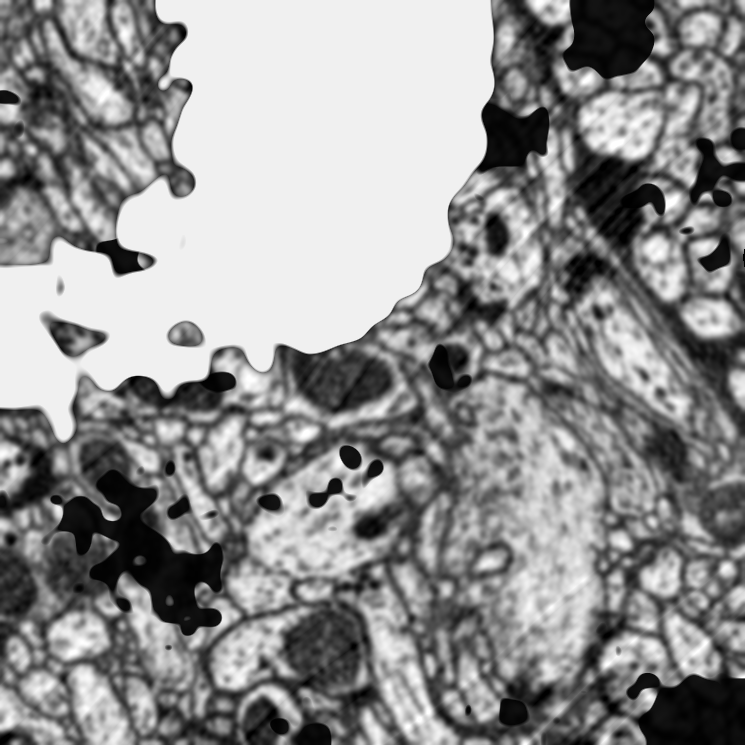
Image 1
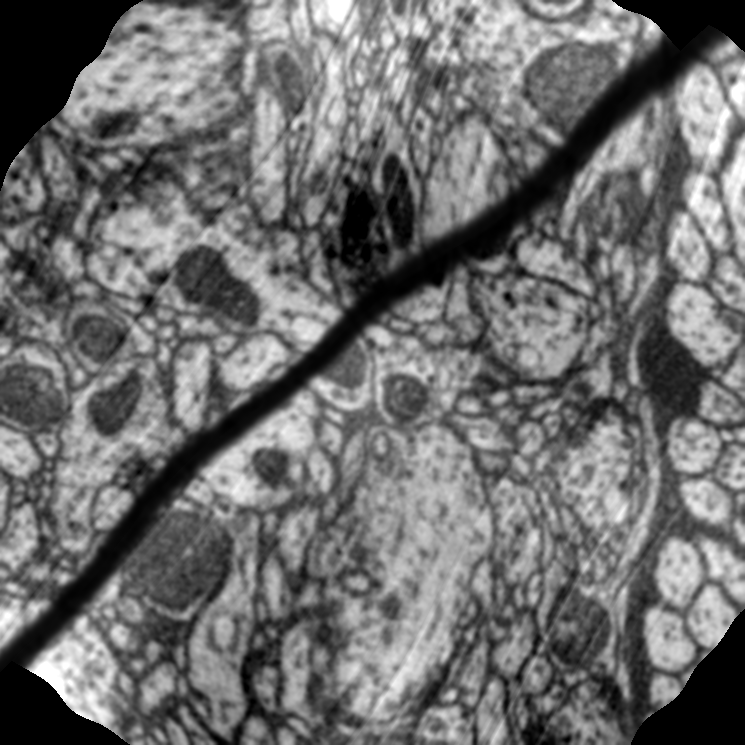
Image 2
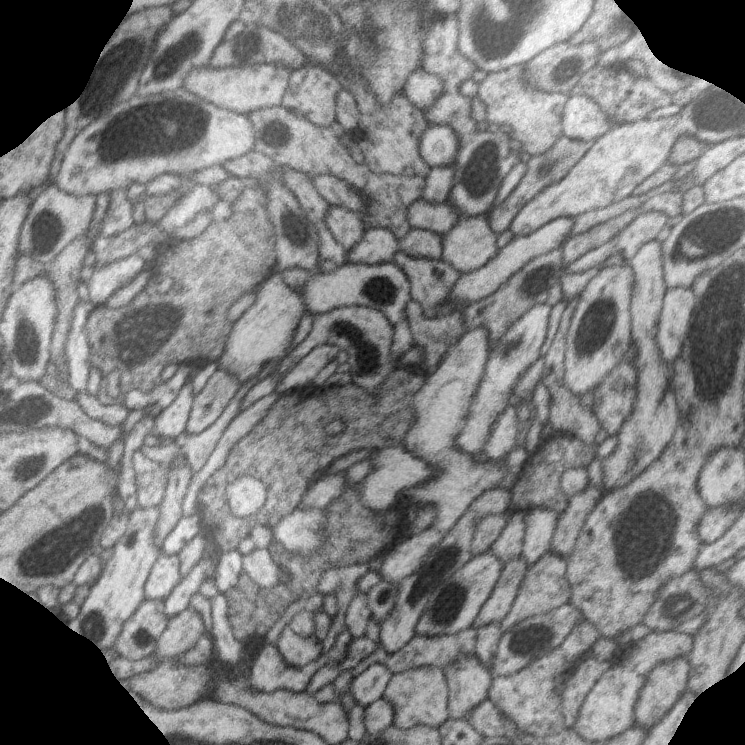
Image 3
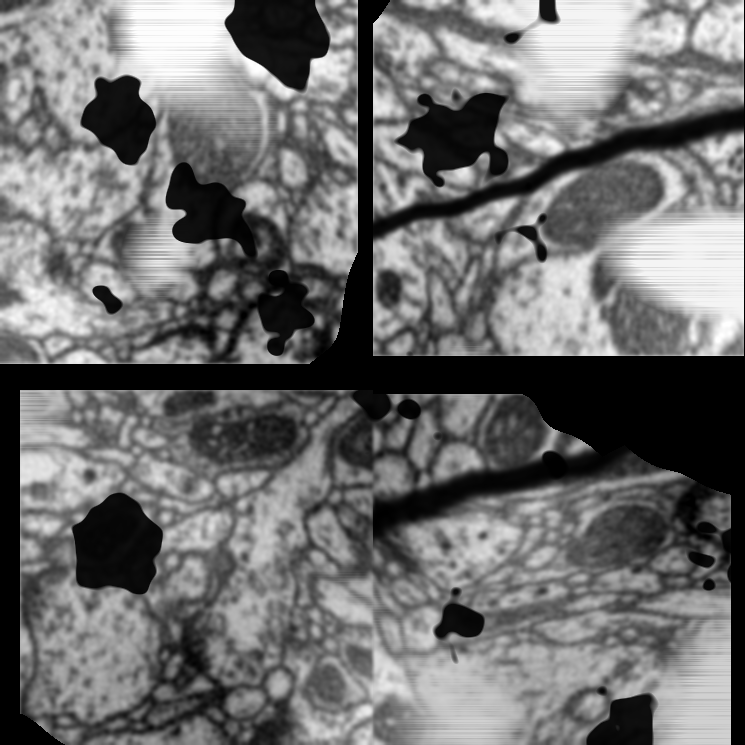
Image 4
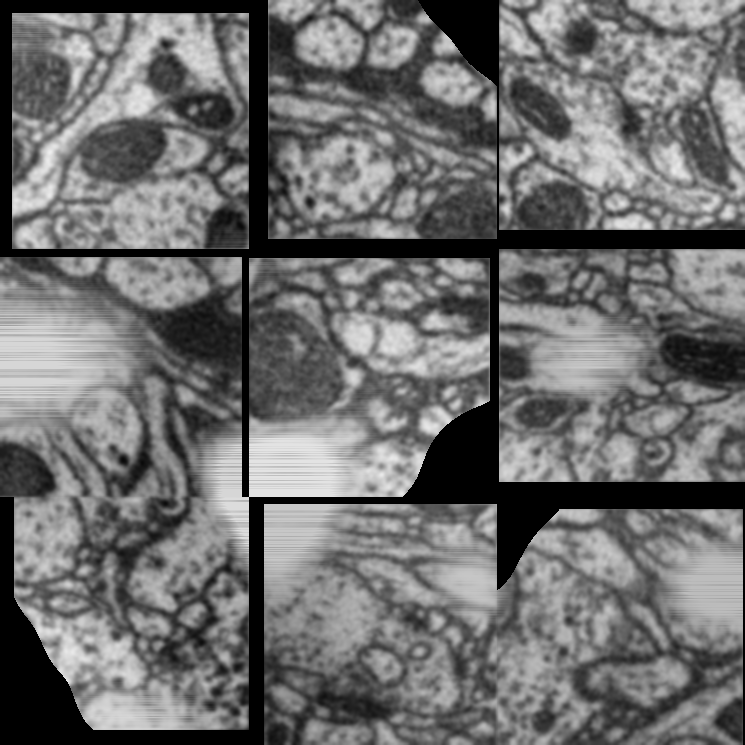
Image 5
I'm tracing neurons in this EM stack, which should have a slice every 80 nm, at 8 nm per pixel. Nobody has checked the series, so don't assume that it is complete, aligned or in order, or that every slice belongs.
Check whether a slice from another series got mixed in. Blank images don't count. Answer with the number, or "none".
3

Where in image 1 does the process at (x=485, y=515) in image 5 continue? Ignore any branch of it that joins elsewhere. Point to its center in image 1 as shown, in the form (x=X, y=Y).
(x=698, y=572)

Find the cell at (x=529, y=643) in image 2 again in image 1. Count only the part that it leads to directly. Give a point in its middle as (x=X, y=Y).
(x=660, y=578)

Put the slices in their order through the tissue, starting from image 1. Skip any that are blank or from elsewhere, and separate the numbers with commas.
1, 2, 4, 5

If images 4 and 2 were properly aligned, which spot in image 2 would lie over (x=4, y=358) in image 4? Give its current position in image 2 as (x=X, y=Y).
(x=38, y=396)

